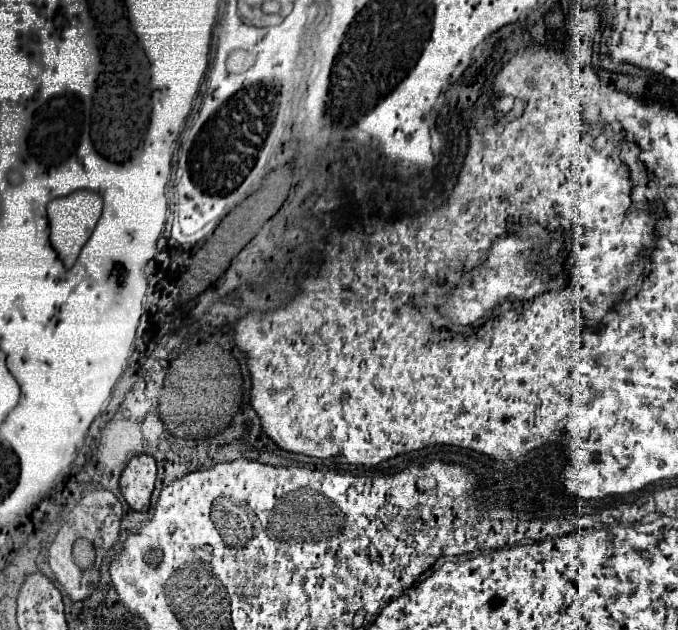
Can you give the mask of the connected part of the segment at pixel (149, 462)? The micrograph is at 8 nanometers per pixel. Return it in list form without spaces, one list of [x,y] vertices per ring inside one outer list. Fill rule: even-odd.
[[[150,454],[134,456],[120,476],[120,490],[132,510],[148,510],[156,482],[156,460]]]

